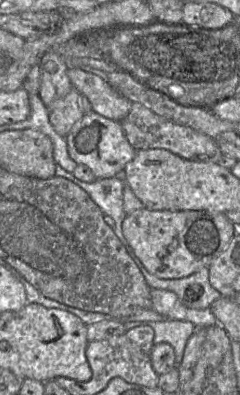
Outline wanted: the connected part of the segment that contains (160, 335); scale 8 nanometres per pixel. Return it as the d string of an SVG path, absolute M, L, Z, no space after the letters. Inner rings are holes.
M165 319L163 321L134 321L123 324L125 331L139 326L149 326L154 331L154 344L168 343L175 352L177 367L181 363L188 339L196 326L188 321Z

